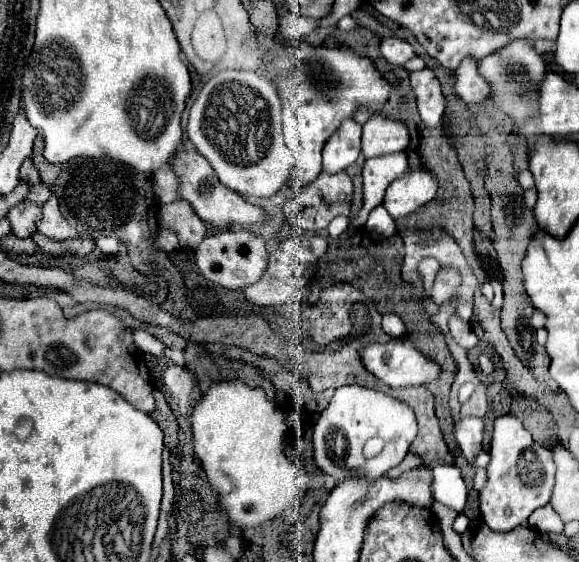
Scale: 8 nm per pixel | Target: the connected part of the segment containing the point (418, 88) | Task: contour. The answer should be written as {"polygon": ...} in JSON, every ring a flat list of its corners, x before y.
{"polygon":[[429,68,411,72,411,86,413,86,413,96,417,100,417,110,423,124,427,128,439,128,447,98,441,92,441,84,435,72]]}

